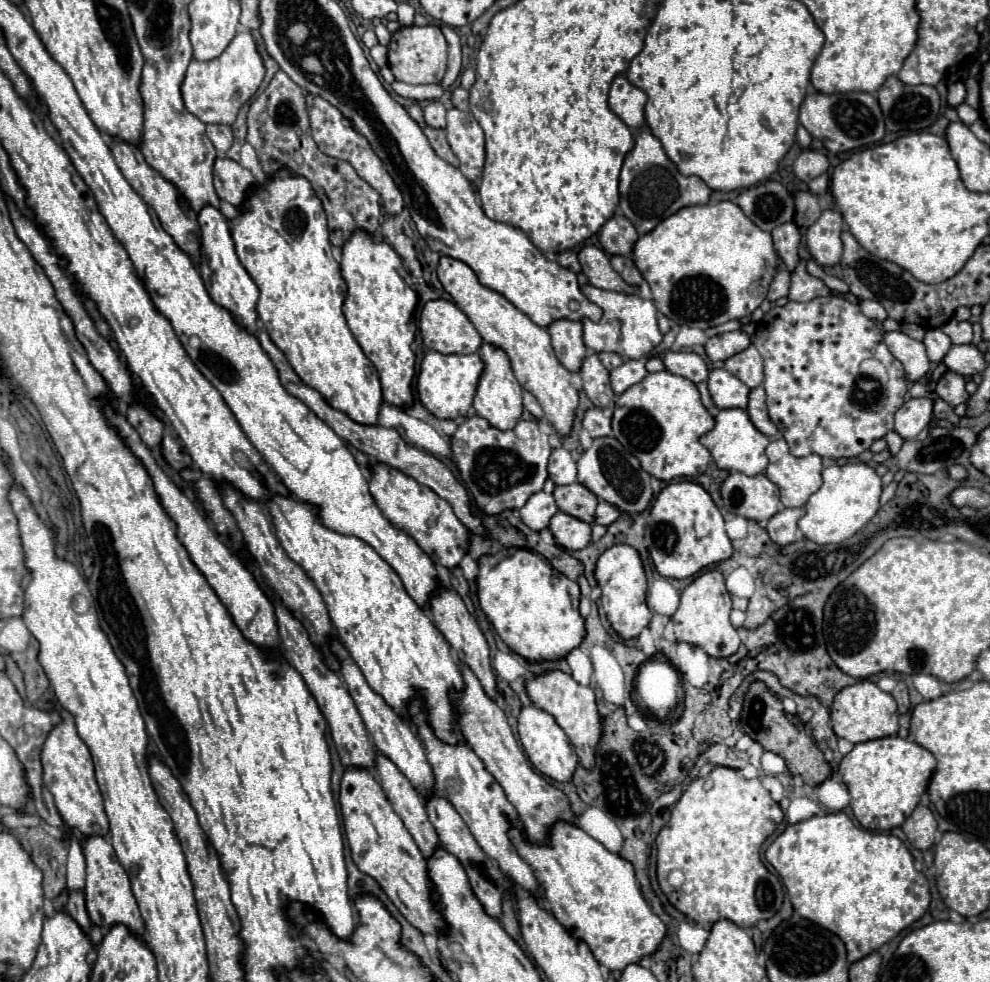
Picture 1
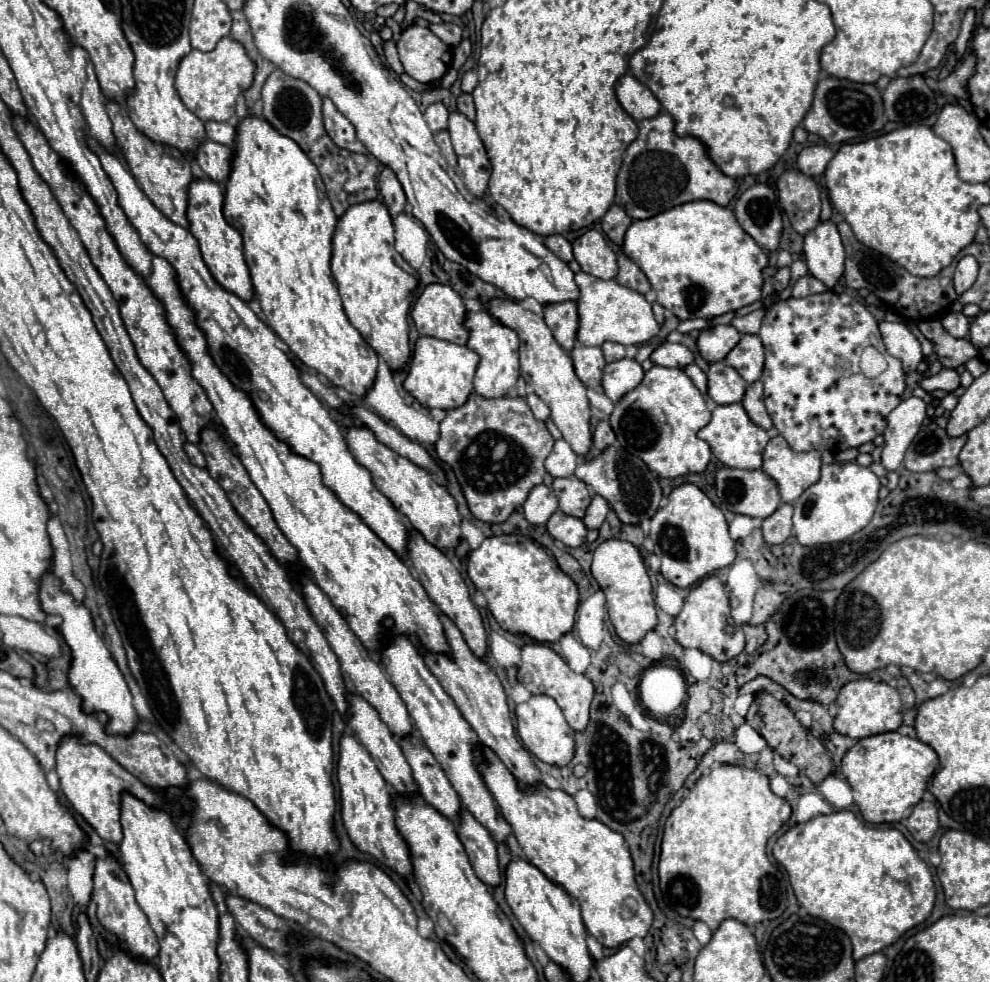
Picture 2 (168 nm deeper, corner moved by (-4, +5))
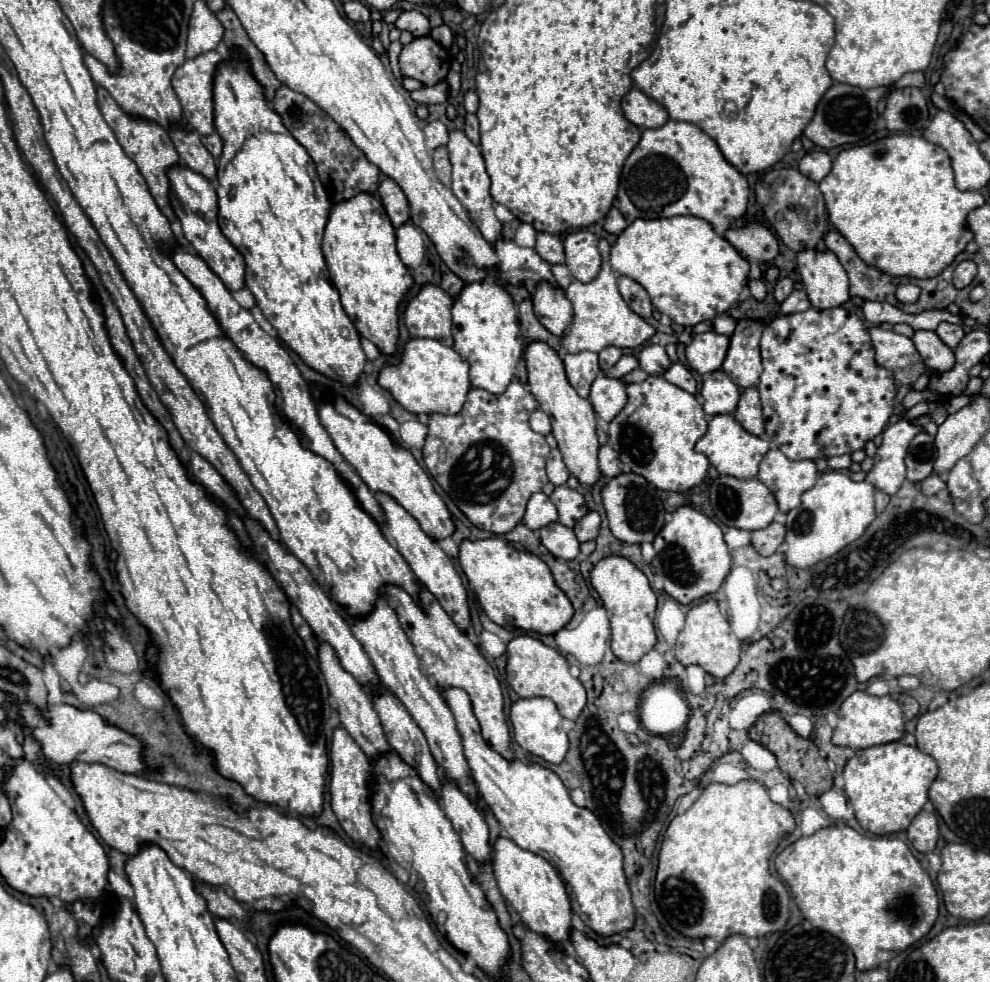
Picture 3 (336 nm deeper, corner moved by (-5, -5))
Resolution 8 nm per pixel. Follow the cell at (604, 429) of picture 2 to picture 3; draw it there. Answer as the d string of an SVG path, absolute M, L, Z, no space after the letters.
M603 445L599 451L599 467L607 479L623 473L623 463L619 461L619 455L609 445Z

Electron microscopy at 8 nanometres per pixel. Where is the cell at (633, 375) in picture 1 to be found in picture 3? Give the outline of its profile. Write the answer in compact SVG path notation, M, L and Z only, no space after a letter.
M599 375L593 381L589 401L603 421L611 421L627 403L625 387L625 383L621 383L619 379L611 379L607 375Z

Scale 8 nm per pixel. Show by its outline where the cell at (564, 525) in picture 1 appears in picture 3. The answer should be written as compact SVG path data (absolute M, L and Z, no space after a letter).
M551 523L541 529L541 543L559 559L571 561L579 555L579 541L573 529L563 527L561 523Z

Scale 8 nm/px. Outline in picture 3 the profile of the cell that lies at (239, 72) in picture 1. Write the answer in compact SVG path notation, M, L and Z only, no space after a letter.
M217 51L203 53L199 57L187 59L171 79L173 89L181 101L183 119L201 135L211 135L215 131L211 115L211 93L215 65L221 61L223 57Z

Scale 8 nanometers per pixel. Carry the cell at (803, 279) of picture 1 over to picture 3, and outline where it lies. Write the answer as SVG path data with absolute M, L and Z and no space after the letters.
M795 289L789 299L785 299L781 305L779 305L779 311L777 315L791 315L791 313L799 313L799 311L807 311L811 307L807 295L803 289Z

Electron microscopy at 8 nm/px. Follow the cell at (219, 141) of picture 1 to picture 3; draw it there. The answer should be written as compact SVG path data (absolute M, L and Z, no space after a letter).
M211 133L211 135L201 137L201 143L207 147L207 151L209 151L215 159L219 159L221 149L223 149L223 141L221 141L221 137L219 137L217 133Z

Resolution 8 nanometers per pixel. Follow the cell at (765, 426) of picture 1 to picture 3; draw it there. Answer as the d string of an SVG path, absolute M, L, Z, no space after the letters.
M749 387L741 391L737 409L735 409L735 419L741 423L741 427L753 435L763 435L765 433L765 423L761 415L761 403L759 403L759 391L757 387Z

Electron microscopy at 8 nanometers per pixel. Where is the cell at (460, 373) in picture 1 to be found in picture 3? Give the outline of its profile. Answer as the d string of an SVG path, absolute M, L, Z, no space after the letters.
M409 339L403 347L397 365L385 365L379 371L379 387L389 391L393 399L407 411L419 413L445 413L455 415L461 411L469 385L469 363L461 359L451 347L435 339Z

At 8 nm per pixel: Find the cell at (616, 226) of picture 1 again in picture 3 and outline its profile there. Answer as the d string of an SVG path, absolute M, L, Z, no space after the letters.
M611 207L609 213L607 213L607 217L603 219L603 229L609 231L609 233L613 233L613 235L619 235L625 227L627 227L627 223L625 223L623 215L619 213L619 209Z

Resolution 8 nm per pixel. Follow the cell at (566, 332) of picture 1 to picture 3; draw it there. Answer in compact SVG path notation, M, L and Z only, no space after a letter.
M539 281L533 291L533 311L543 327L547 327L553 335L561 337L565 327L569 327L569 319L573 319L573 309L565 291L551 285L549 281Z

